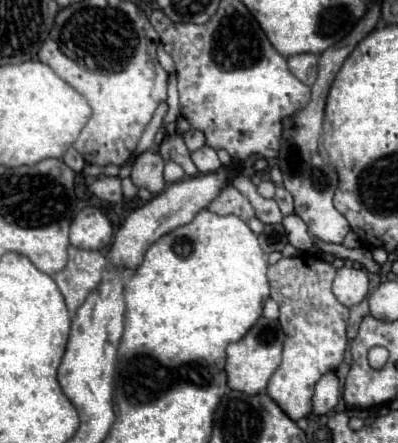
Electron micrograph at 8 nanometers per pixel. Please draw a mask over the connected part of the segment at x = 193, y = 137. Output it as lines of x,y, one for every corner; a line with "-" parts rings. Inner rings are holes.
197,130
185,132
185,134
183,134
183,140
185,140
185,144
187,144
187,148
189,148
191,152
205,146
205,134
203,134
203,132
197,132

